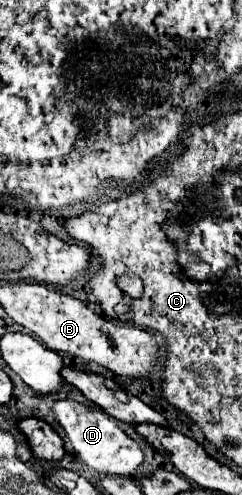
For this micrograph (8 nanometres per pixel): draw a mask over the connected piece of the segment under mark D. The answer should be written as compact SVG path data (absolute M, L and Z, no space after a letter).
M66 398L52 406L52 412L58 424L64 428L66 436L72 442L74 452L96 472L112 476L134 476L144 462L144 452L140 446L126 436L102 410L92 410L86 404Z

